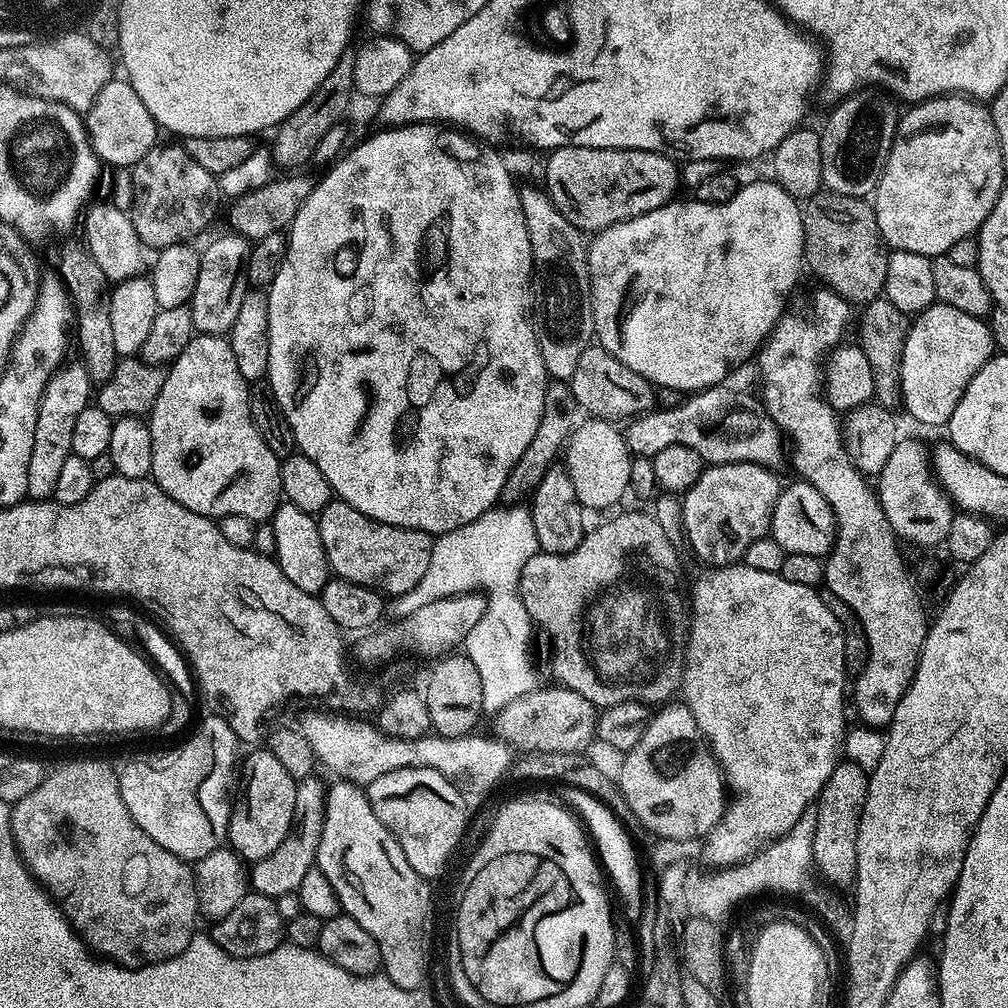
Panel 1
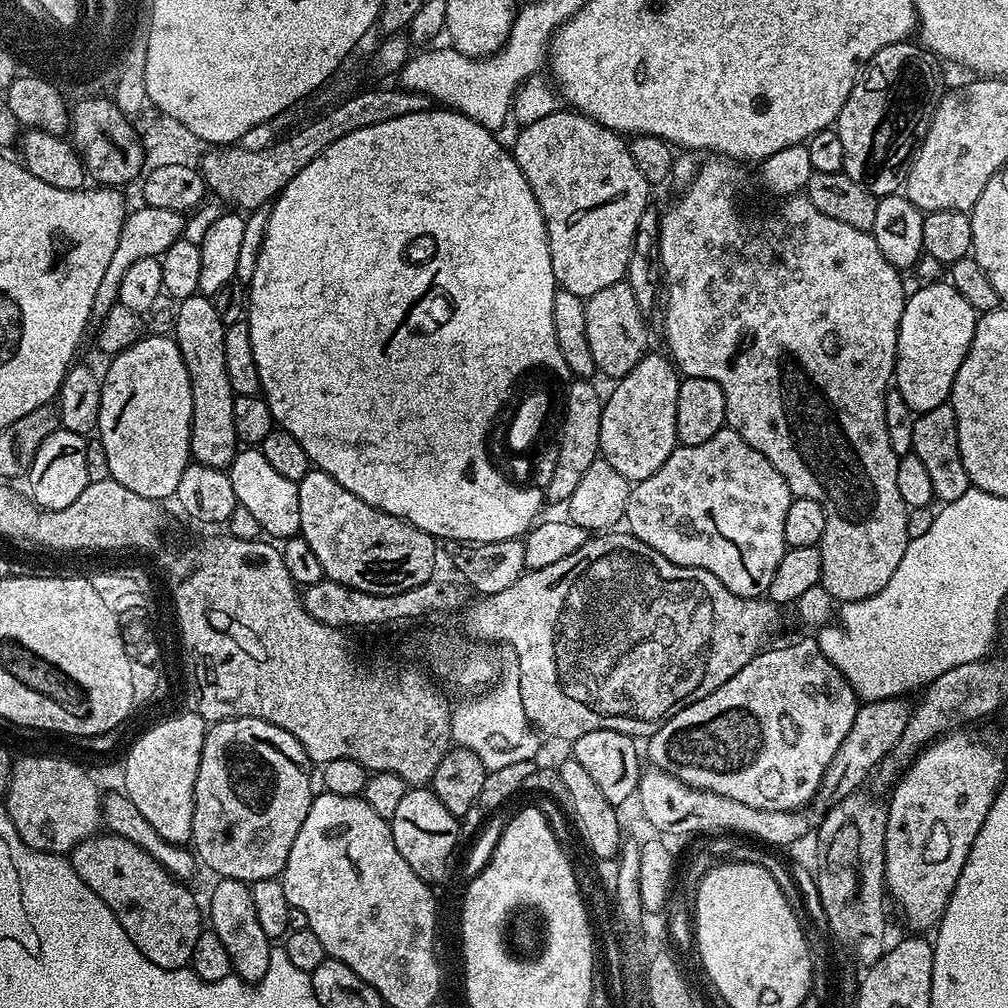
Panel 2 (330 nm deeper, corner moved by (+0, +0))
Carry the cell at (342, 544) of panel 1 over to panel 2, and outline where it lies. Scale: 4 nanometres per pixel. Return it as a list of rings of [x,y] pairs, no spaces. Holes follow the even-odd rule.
[[[319,470],[308,472],[306,478],[297,483],[296,489],[300,515],[299,535],[310,542],[318,562],[322,562],[322,570],[327,579],[350,586],[354,590],[366,590],[366,594],[402,594],[402,590],[422,586],[422,582],[437,575],[438,541],[436,537],[426,534],[426,530],[418,530],[418,526],[362,502],[358,494],[350,494],[346,486],[338,486],[338,482],[330,478],[330,474]]]

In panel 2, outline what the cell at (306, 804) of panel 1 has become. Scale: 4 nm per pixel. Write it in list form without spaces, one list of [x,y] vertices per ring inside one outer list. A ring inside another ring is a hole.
[[[217,879],[212,888],[212,897],[206,904],[206,920],[210,923],[210,931],[218,934],[222,946],[226,946],[226,954],[230,954],[230,962],[235,975],[247,984],[257,984],[266,978],[266,970],[270,970],[270,954],[273,941],[262,930],[258,923],[258,910],[254,910],[254,898],[251,887],[238,880]]]

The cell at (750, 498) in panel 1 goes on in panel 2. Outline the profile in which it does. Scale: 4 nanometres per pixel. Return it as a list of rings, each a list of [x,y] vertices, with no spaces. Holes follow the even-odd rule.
[[[725,426],[718,434],[714,434],[714,438],[710,438],[710,442],[702,442],[698,446],[680,444],[672,451],[670,458],[666,458],[666,462],[662,462],[662,466],[658,466],[658,470],[650,474],[650,478],[635,481],[631,485],[631,490],[632,493],[624,511],[626,528],[639,540],[646,542],[646,546],[658,550],[662,558],[670,558],[670,562],[678,566],[701,568],[714,574],[714,578],[718,578],[718,582],[722,582],[722,586],[726,586],[726,590],[730,590],[736,596],[760,598],[767,593],[770,582],[774,579],[774,570],[778,570],[778,562],[782,562],[782,554],[786,547],[784,542],[786,510],[790,510],[794,497],[788,488],[788,483],[782,478],[782,474],[778,474],[778,470],[774,470],[772,463],[758,450],[754,450],[754,446],[750,446],[750,442],[746,442],[739,432]]]

